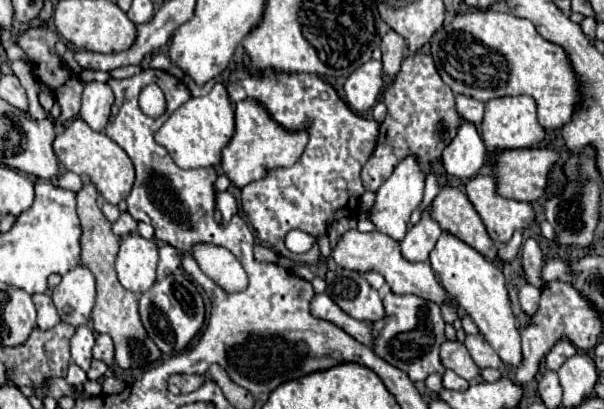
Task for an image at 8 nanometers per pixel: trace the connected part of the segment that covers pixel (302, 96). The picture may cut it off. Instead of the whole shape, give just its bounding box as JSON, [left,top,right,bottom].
[228,69,378,265]

